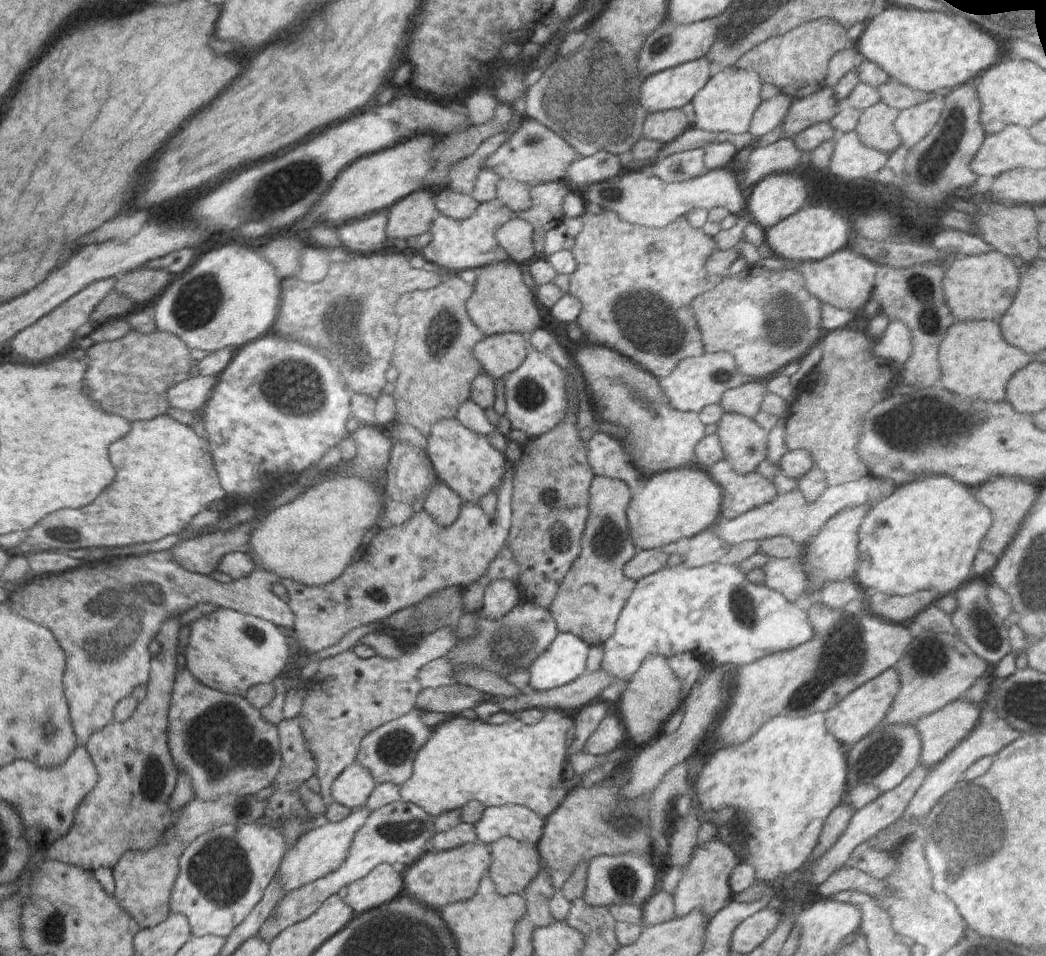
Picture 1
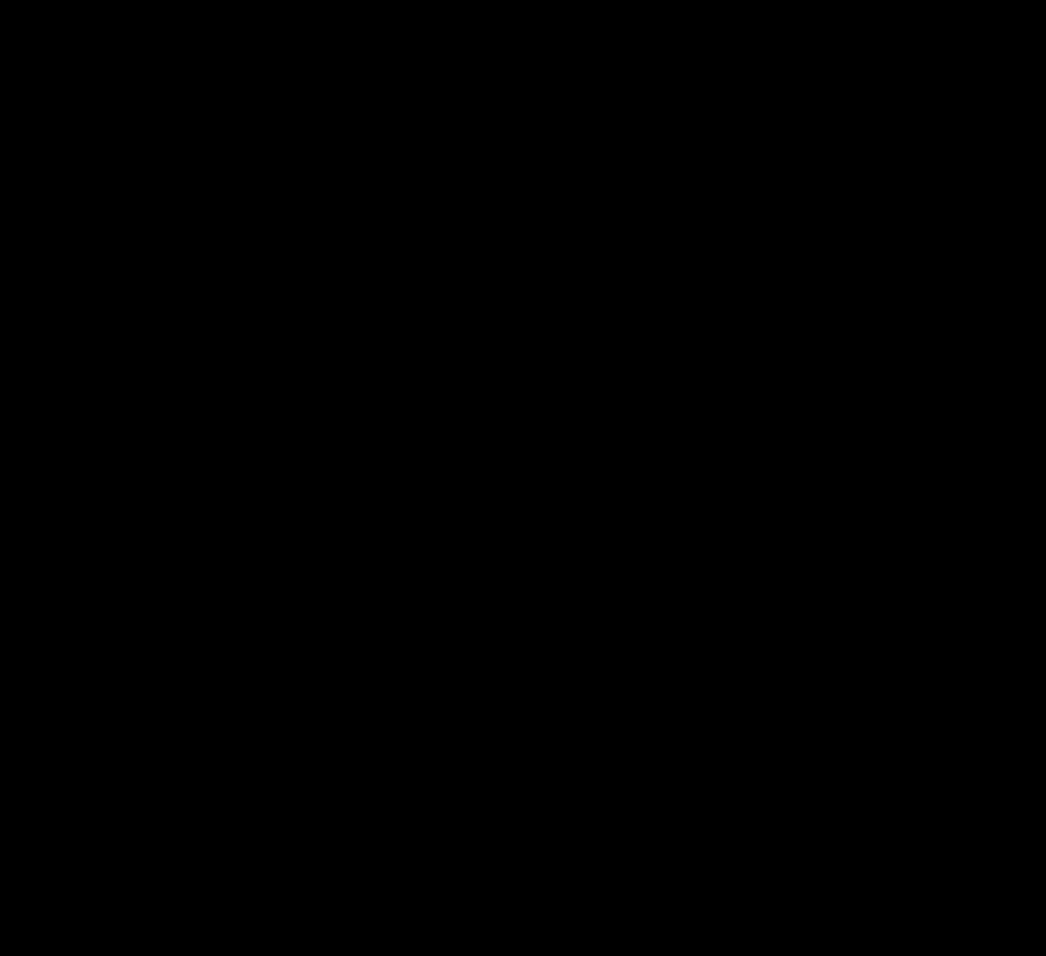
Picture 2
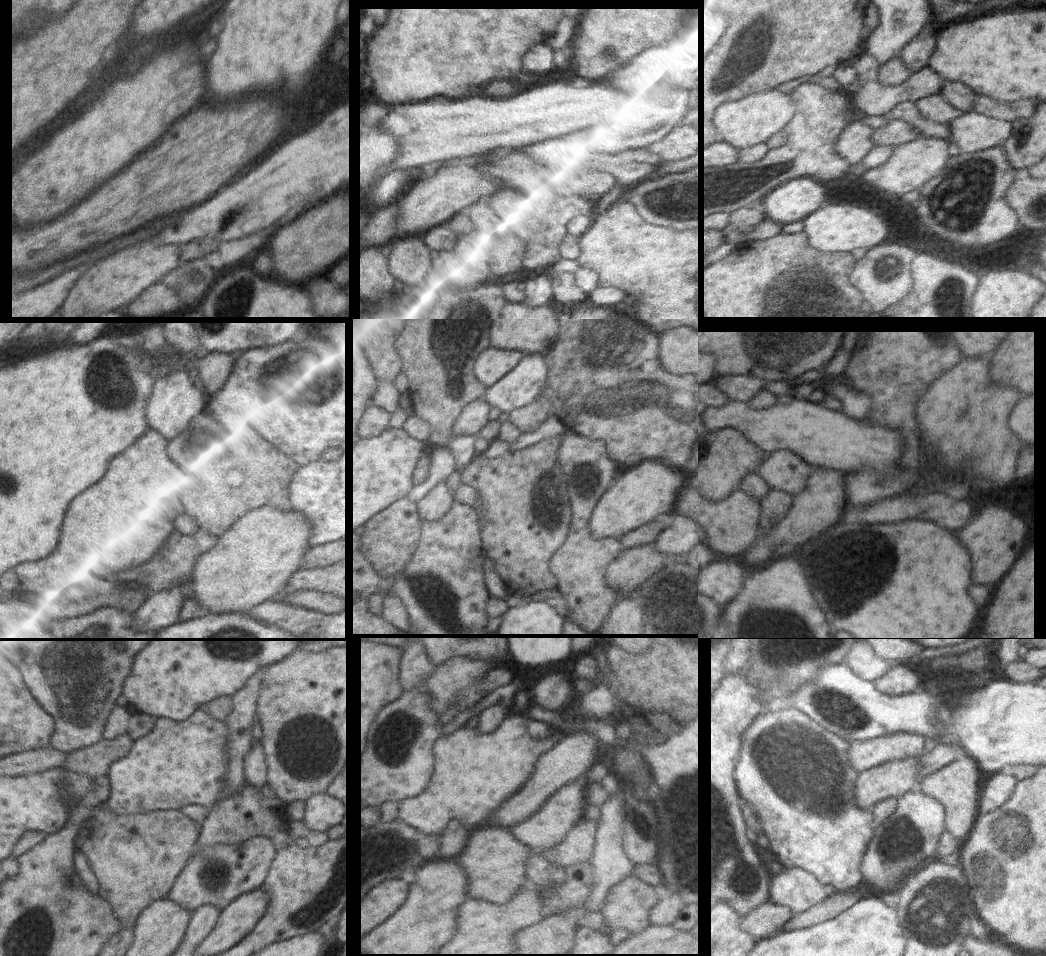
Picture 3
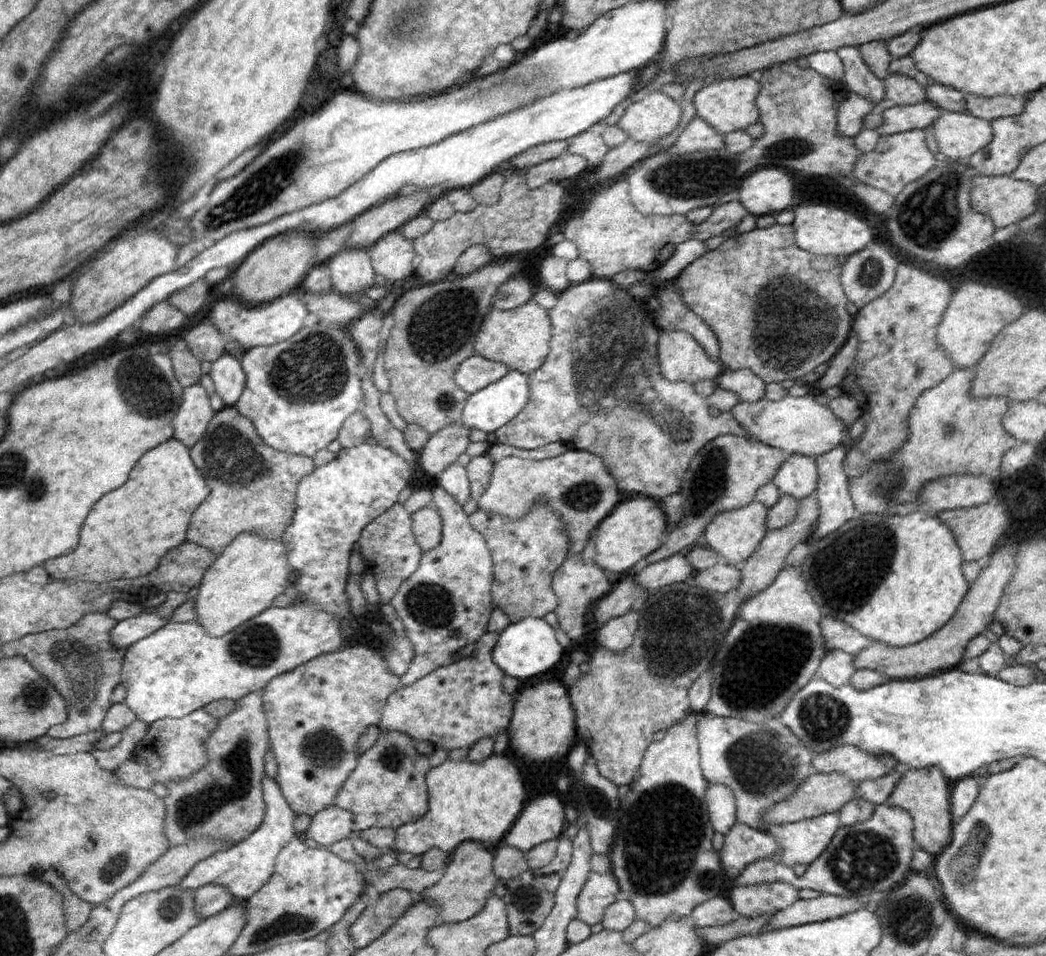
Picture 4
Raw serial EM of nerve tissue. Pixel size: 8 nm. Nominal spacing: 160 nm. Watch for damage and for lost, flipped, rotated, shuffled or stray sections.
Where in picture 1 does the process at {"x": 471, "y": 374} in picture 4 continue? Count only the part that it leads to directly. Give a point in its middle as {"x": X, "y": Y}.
{"x": 498, "y": 354}

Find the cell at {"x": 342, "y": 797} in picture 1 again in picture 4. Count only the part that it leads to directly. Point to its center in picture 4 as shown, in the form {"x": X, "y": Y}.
{"x": 336, "y": 824}

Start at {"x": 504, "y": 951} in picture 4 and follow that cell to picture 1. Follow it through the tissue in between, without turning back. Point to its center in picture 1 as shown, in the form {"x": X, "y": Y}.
{"x": 559, "y": 947}

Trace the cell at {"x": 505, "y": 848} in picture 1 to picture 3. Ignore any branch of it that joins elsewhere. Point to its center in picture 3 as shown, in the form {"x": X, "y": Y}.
{"x": 495, "y": 857}

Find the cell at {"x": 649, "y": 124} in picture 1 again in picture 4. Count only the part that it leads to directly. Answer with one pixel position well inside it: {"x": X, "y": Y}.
{"x": 650, "y": 121}

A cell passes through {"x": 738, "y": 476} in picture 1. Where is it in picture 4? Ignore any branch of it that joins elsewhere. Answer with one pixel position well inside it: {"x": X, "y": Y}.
{"x": 737, "y": 535}

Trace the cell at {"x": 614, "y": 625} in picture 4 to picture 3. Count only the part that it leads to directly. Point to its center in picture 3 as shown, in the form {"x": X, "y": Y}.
{"x": 625, "y": 628}

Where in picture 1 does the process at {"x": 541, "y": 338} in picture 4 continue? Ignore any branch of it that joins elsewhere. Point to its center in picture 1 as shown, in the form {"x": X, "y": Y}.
{"x": 501, "y": 303}

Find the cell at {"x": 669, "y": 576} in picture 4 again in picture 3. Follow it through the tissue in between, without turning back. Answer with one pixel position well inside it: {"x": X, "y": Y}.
{"x": 684, "y": 532}

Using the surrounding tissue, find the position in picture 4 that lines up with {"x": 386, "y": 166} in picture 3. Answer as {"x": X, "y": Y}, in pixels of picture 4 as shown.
{"x": 374, "y": 160}

